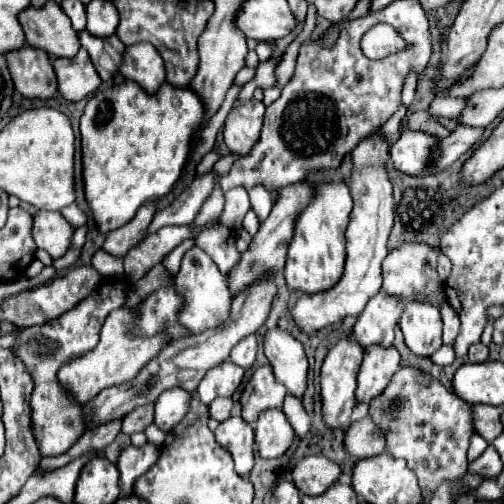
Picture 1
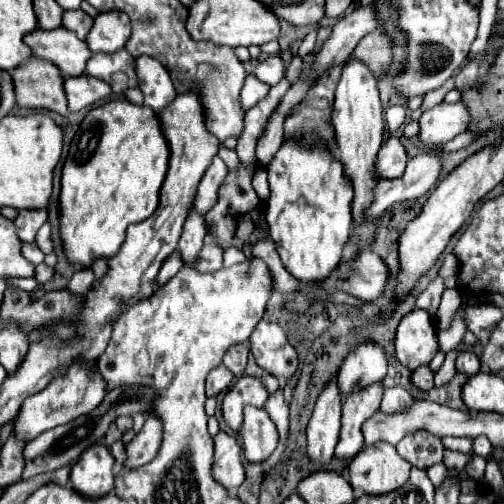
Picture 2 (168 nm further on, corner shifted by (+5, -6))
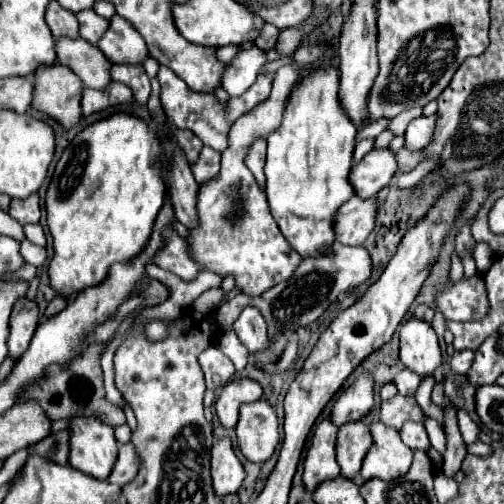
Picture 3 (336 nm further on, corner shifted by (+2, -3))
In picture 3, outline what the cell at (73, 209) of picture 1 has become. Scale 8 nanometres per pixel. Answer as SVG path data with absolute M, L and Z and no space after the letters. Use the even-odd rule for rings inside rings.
M24 224L24 236L26 236L26 240L30 240L32 244L46 246L46 236L44 236L40 224Z

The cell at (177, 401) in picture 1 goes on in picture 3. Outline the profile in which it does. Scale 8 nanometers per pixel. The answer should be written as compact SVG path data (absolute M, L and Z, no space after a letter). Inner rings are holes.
M122 444L118 450L118 460L108 476L108 482L116 484L118 488L124 488L126 484L130 484L134 480L136 472L138 472L136 452L132 452L132 444Z

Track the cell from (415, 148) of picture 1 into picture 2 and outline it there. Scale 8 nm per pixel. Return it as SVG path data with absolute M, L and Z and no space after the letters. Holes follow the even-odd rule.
M389 137L377 155L377 175L381 179L395 179L403 175L405 163L407 163L407 153L401 141L395 137Z

